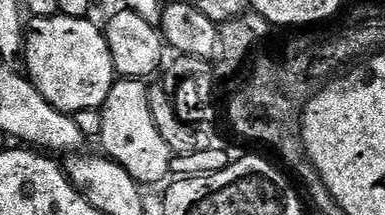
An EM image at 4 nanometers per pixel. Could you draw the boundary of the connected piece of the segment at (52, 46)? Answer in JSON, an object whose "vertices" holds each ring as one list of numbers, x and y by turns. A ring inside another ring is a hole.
{"vertices":[[50,16,48,20,35,20,35,29,32,32,30,29,26,37,26,75,41,98,59,112,74,114,102,109,109,90,115,85,117,77,107,52,107,39,103,36,103,28,92,20]]}

